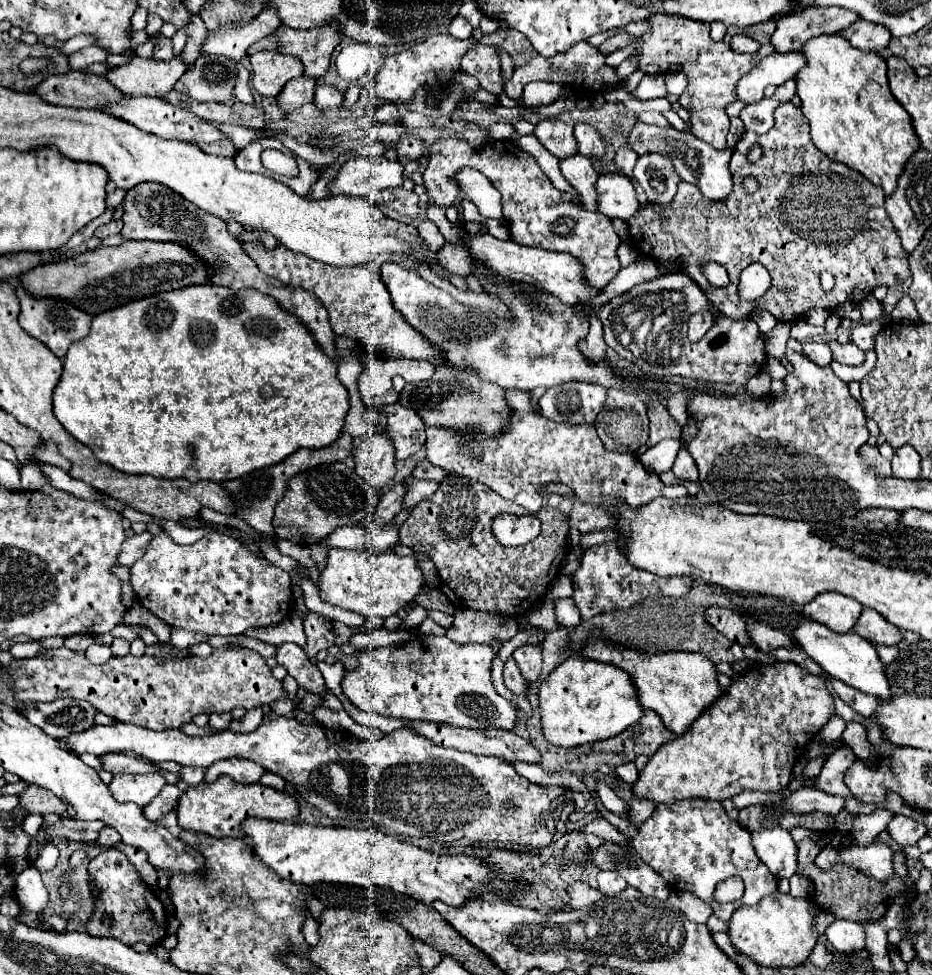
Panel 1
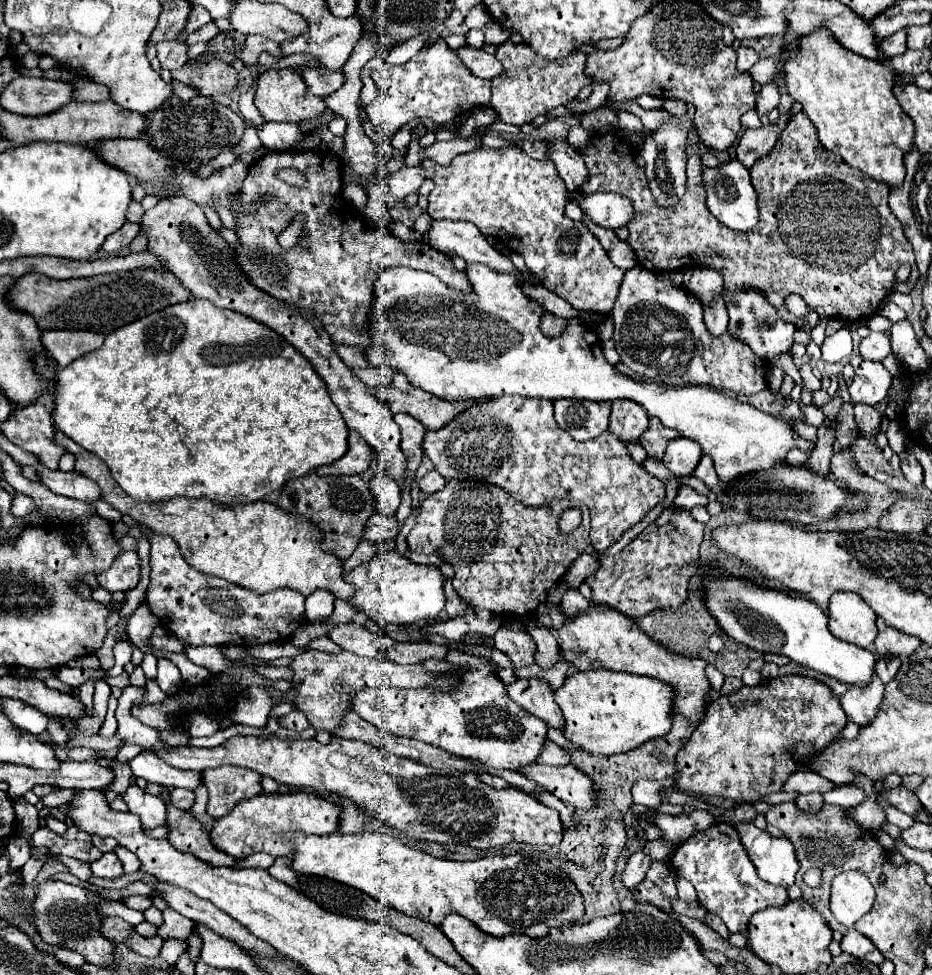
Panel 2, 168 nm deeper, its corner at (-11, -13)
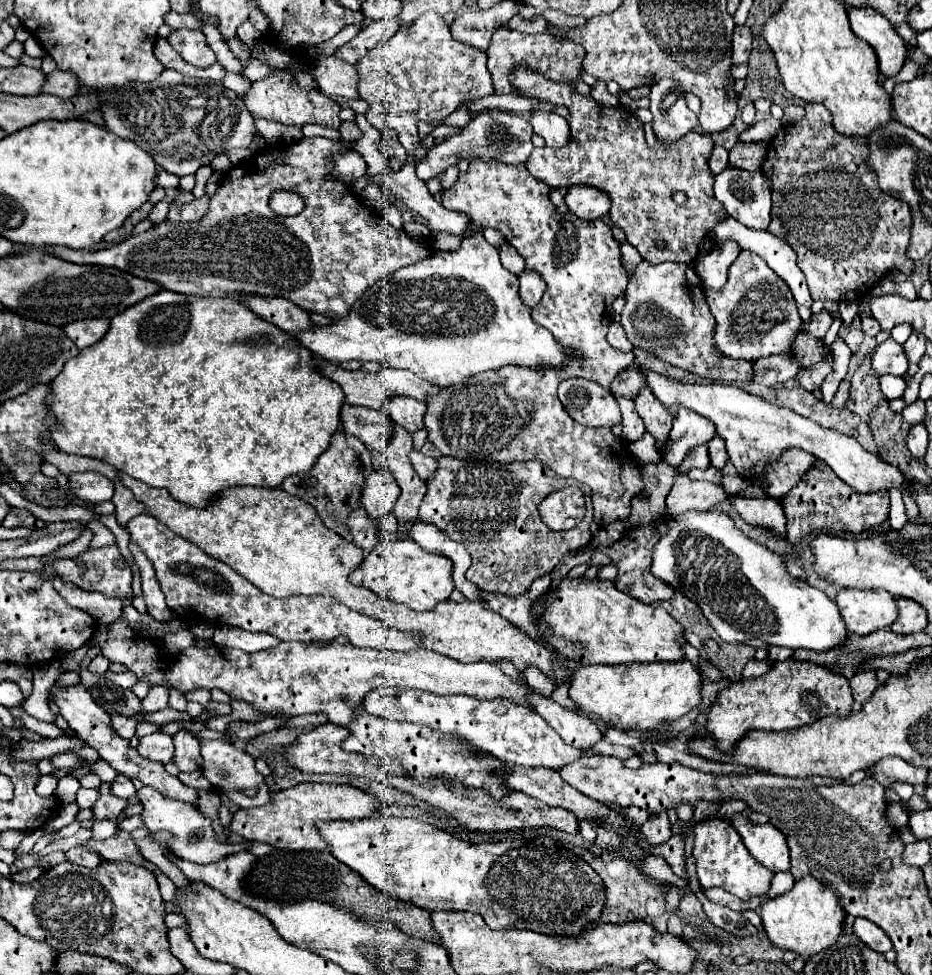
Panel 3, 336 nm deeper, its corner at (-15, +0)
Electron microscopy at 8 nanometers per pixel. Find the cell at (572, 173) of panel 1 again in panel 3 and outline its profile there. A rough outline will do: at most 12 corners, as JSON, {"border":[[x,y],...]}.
{"border":[[535,111],[533,131],[551,149],[567,147],[571,133],[565,117]]}

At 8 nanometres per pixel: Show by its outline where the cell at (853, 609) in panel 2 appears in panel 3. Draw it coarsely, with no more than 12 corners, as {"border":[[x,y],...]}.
{"border":[[841,589],[845,627],[869,635],[897,619],[883,589]]}

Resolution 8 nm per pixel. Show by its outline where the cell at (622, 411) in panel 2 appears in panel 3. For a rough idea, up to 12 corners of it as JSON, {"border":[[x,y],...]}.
{"border":[[633,363],[621,371],[611,391],[615,397],[635,399],[645,387]]}

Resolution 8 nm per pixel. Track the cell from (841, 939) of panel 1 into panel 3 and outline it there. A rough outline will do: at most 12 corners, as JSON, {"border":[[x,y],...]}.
{"border":[[855,919],[853,933],[873,951],[893,945],[869,919]]}

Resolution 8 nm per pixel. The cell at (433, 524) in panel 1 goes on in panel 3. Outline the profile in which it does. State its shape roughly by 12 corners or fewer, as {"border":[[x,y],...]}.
{"border":[[441,457],[419,521],[463,541],[467,579],[515,597],[593,537],[553,531],[539,461]]}

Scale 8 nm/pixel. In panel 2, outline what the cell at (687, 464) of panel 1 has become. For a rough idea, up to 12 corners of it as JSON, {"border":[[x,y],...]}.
{"border":[[711,456],[701,458],[693,476],[709,488],[719,484]]}

